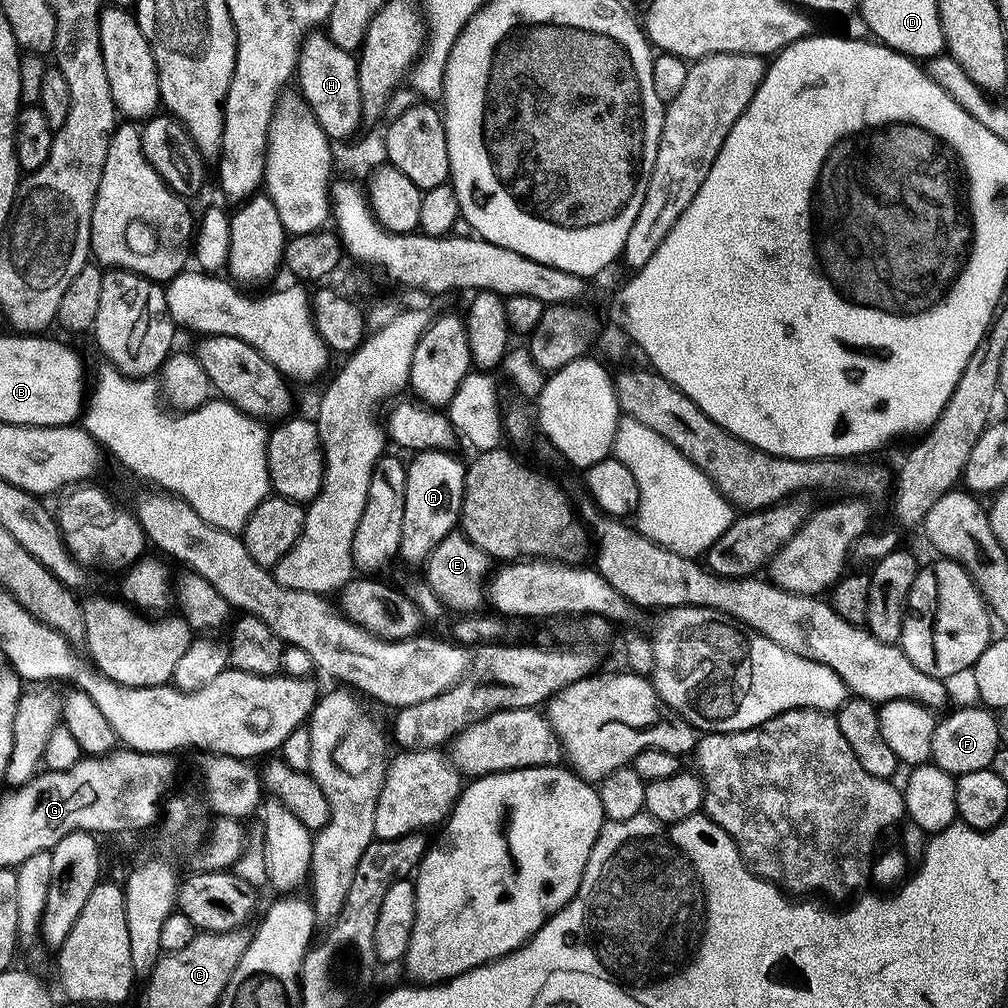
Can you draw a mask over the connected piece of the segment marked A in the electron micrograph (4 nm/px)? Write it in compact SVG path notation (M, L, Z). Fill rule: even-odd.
M422 452L408 464L406 522L402 526L399 559L412 568L423 569L434 550L461 523L468 470L465 461L454 457L452 452Z

